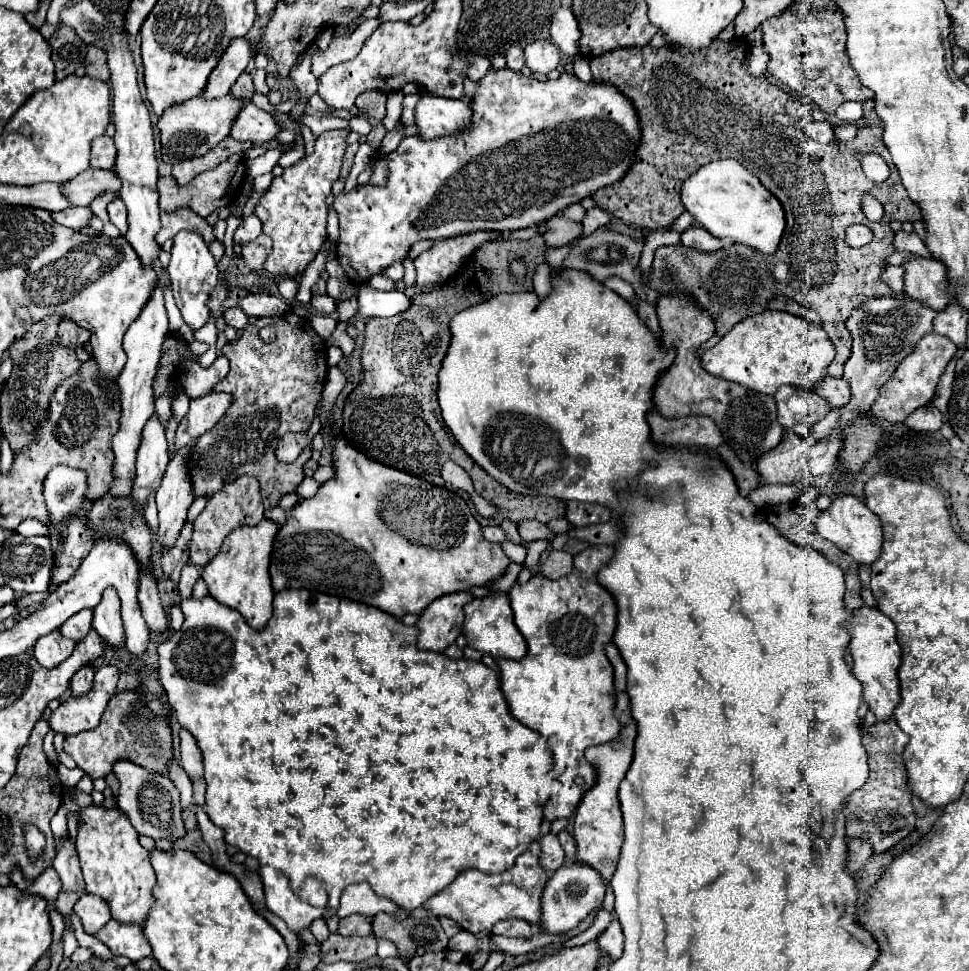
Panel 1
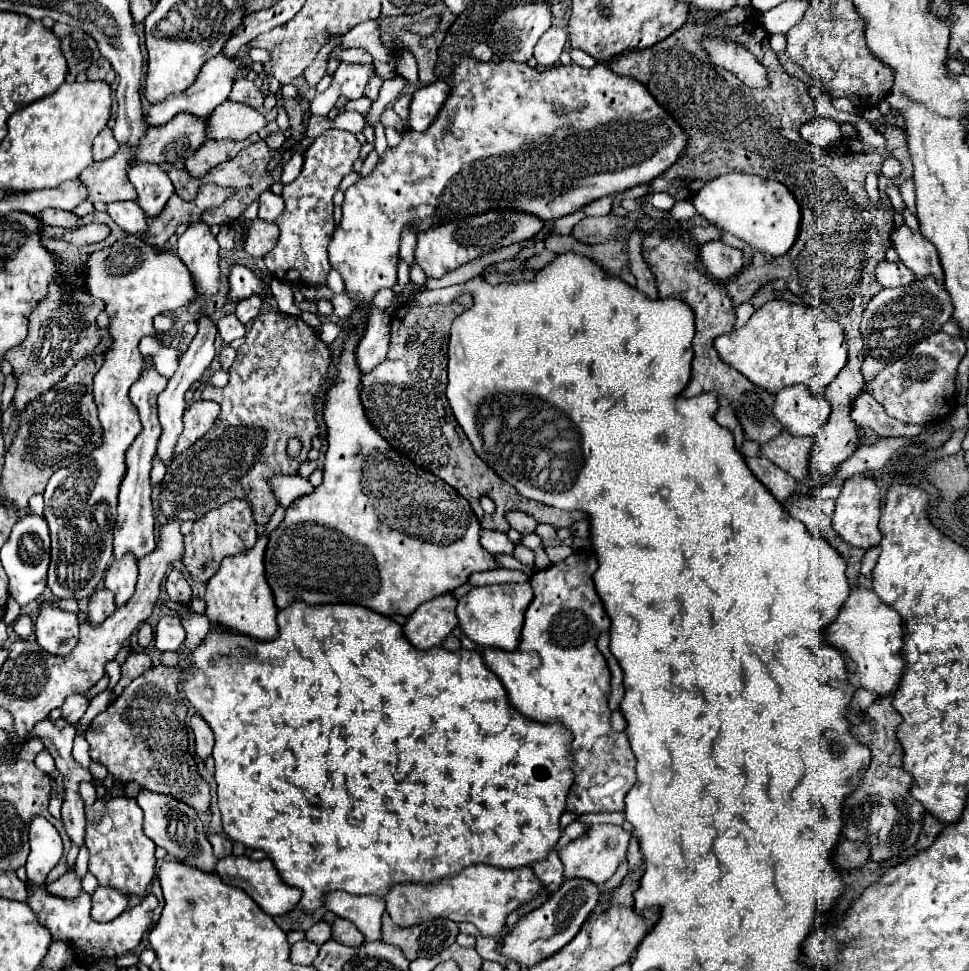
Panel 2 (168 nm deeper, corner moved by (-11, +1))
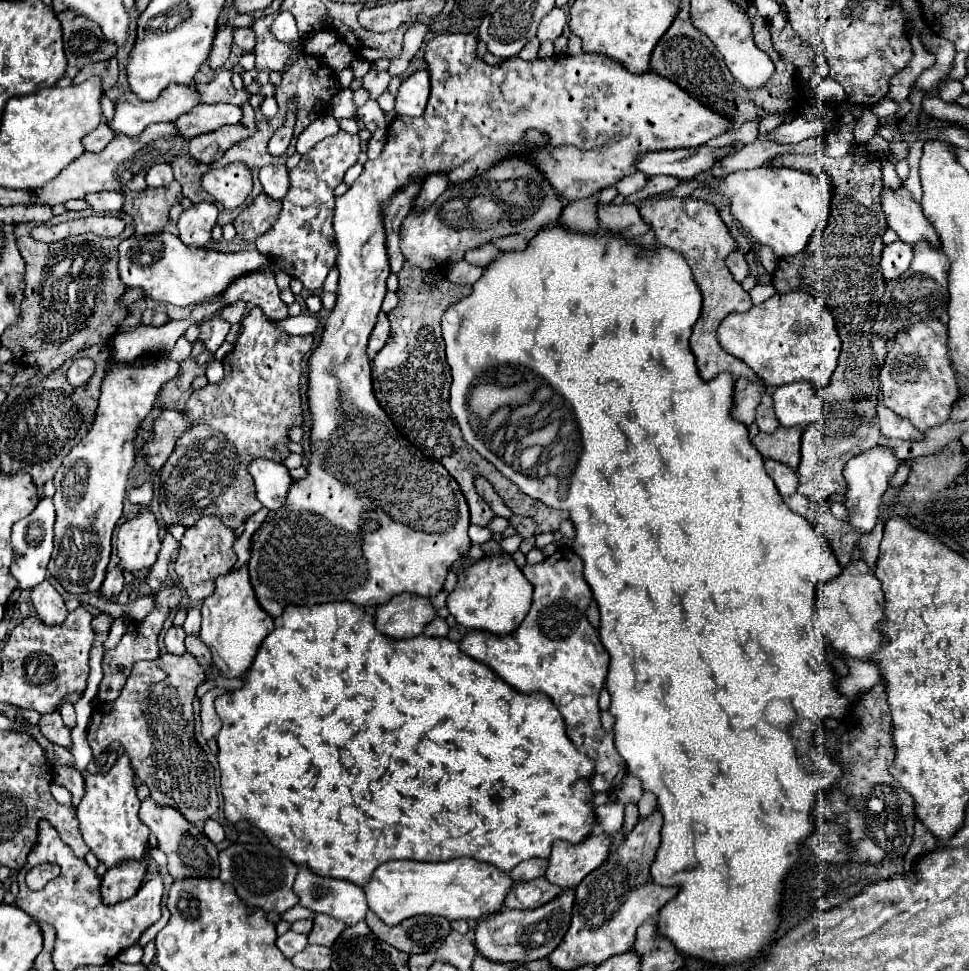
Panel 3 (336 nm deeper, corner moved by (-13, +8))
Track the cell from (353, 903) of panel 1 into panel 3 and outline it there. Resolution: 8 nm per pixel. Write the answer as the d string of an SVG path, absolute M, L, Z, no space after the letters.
M300 866L298 874L296 874L296 882L294 882L294 892L298 896L298 904L316 912L316 914L328 914L336 920L342 920L344 924L352 926L358 920L364 920L366 912L368 912L368 904L364 898L364 892L360 886L348 882L348 880L340 880L340 878L326 878L326 876L318 876L312 870L308 870L308 866Z

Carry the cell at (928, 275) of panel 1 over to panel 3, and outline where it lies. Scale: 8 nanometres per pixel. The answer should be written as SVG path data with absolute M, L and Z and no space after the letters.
M904 186L898 190L884 188L880 202L888 226L900 236L900 240L914 244L920 242L920 238L924 238L928 242L934 242L934 246L940 244L938 234L930 220L924 216L920 202L916 202Z

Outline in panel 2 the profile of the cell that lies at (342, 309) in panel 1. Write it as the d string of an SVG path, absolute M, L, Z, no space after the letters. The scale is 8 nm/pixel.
M346 293L334 295L330 301L332 301L332 305L334 305L334 315L340 317L340 319L348 319L348 317L356 311L356 303L350 301L350 297L348 297Z

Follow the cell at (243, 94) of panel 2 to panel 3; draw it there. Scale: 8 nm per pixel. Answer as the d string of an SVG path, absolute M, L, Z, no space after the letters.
M220 70L212 82L208 84L198 84L196 82L196 92L200 96L200 104L216 104L216 102L228 102L228 104L242 104L248 100L246 90L236 90L232 84L232 72L230 70Z

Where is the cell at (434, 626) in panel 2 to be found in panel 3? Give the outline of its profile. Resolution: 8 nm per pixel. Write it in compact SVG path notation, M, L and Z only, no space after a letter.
M398 594L376 608L374 626L388 638L412 638L424 632L424 626L436 618L430 600L416 594Z

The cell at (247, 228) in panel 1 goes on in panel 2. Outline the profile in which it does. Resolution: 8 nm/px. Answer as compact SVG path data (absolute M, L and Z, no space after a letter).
M264 191L258 201L260 201L258 219L262 219L262 221L274 223L274 221L280 217L280 213L284 211L284 201L282 201L282 197L280 197L280 195L274 195L272 191Z

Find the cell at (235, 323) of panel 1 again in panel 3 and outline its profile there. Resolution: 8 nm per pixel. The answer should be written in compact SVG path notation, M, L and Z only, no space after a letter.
M214 316L200 324L200 342L210 354L216 354L216 350L222 346L226 334L230 330L230 324L224 322L224 318Z

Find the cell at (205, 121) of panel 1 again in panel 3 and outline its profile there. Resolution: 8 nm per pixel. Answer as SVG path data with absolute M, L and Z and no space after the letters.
M172 122L152 124L136 138L116 136L102 152L98 154L84 152L80 158L70 162L52 182L44 184L42 188L36 188L34 202L54 206L54 204L64 204L66 200L72 198L84 198L90 192L102 192L102 190L124 192L124 188L132 192L146 190L144 176L150 170L150 166L158 162L172 162L172 158L176 158L182 152L184 144L186 140L180 138L180 132L172 126Z

